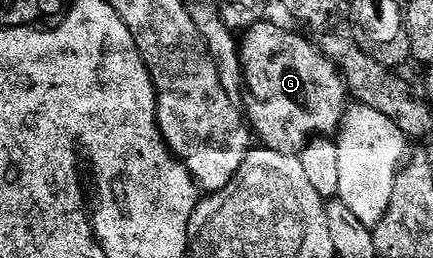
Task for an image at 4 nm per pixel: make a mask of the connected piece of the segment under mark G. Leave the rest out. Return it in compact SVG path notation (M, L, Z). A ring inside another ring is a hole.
M262 21L240 36L241 80L244 83L243 114L257 135L260 146L275 153L297 155L314 137L329 137L340 128L347 106L347 90L336 65L321 52L316 42L308 43L293 31L284 31L270 21Z

